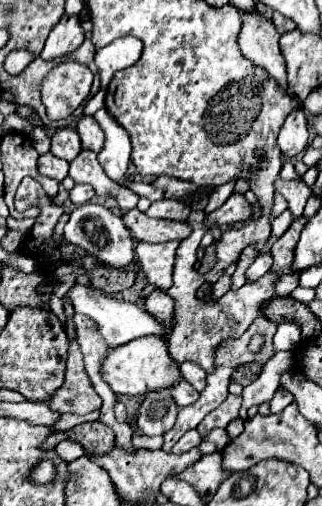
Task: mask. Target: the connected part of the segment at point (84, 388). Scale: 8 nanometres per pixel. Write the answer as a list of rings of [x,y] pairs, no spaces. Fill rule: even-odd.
[[[70,341],[66,367],[68,369],[64,385],[50,399],[48,403],[50,409],[58,413],[76,413],[76,415],[86,415],[100,409],[100,397],[90,385],[90,379],[86,377],[80,345],[76,341]]]

